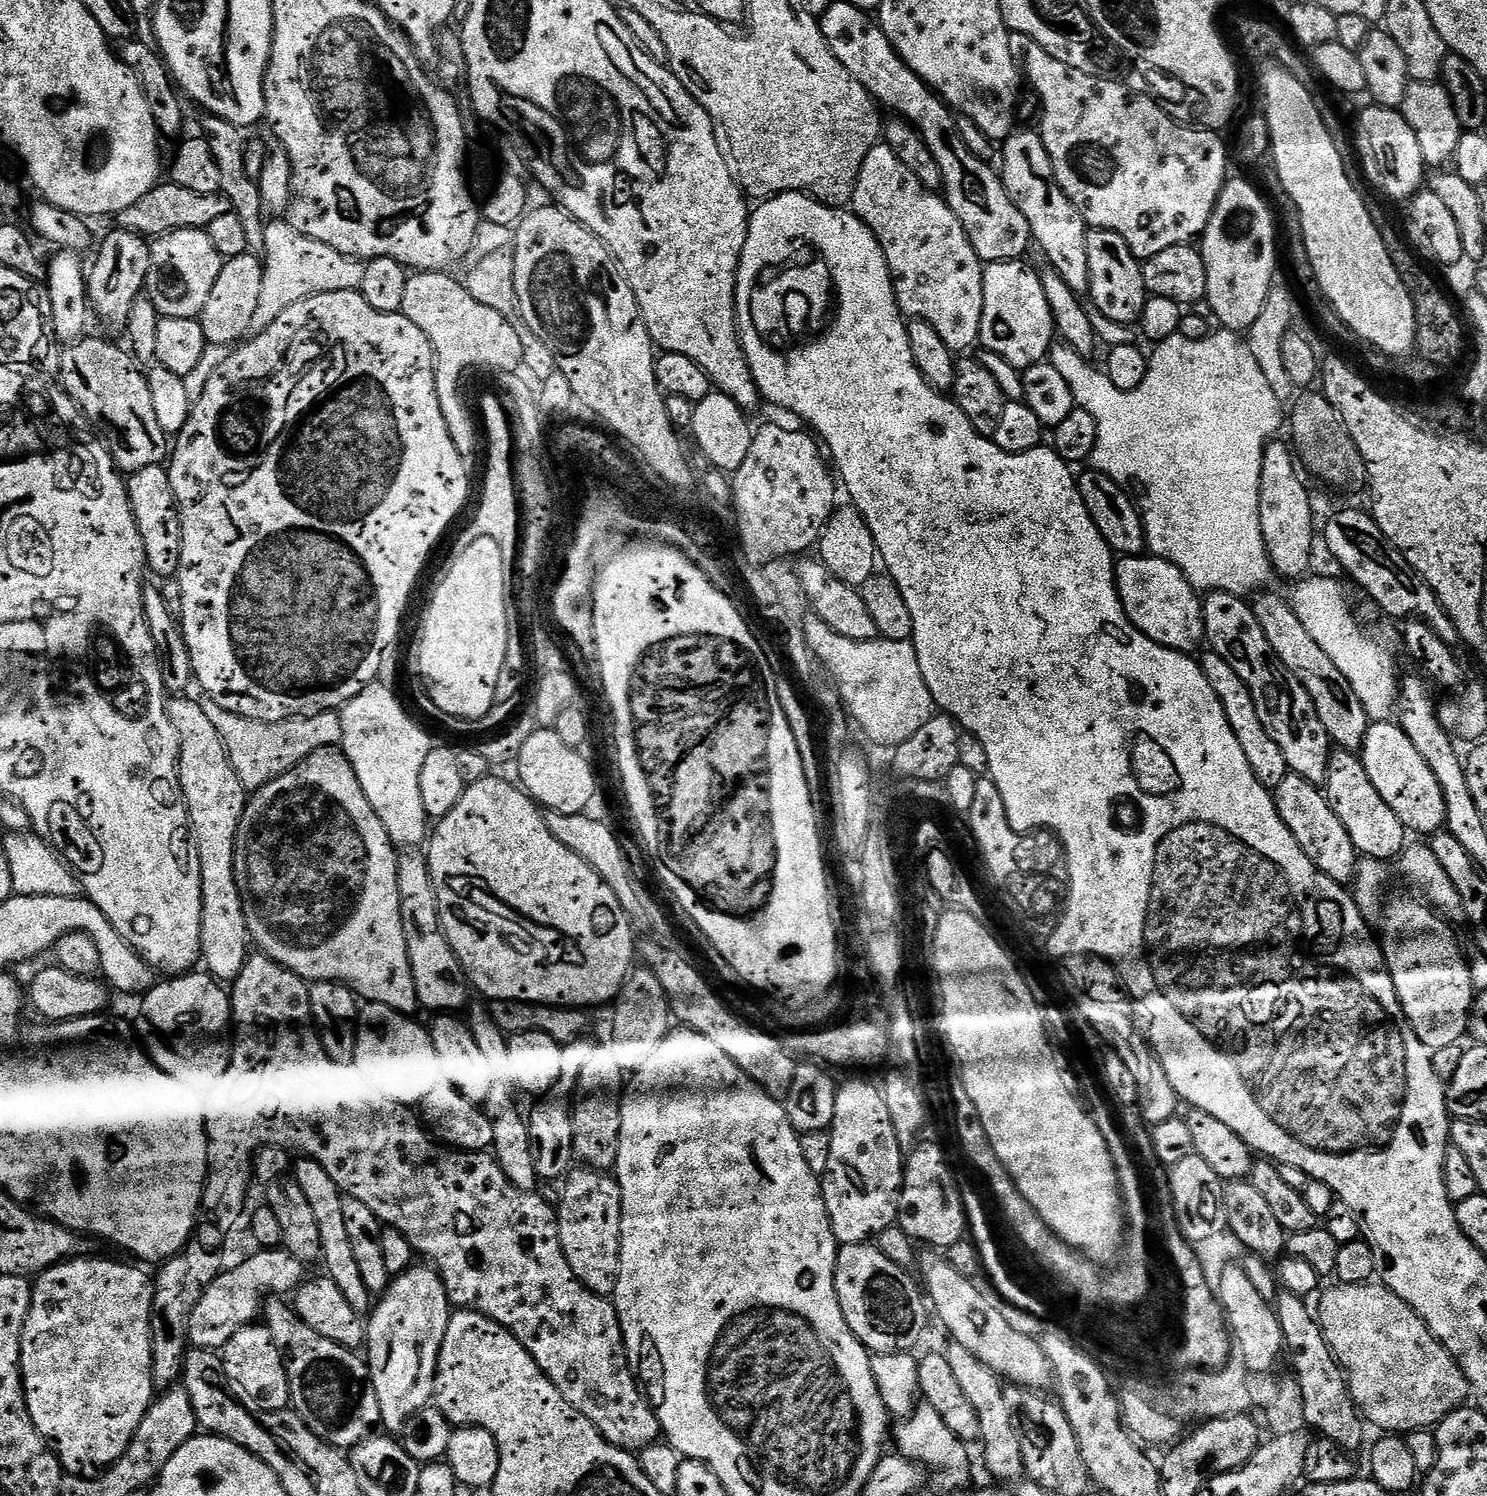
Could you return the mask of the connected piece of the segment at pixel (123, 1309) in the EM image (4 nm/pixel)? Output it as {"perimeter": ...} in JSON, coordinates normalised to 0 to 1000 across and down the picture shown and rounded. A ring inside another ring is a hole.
{"perimeter":[[[52,841],[44,842],[42,845],[37,845],[24,854],[22,859],[22,870],[17,878],[17,884],[13,895],[13,920],[16,924],[17,940],[20,943],[20,948],[32,965],[35,971],[40,975],[40,981],[46,987],[61,988],[75,981],[79,975],[87,967],[91,961],[95,948],[100,945],[100,941],[104,935],[102,926],[102,864],[103,856],[94,848],[88,848],[86,845],[80,845],[78,842],[65,842],[65,841]]]}

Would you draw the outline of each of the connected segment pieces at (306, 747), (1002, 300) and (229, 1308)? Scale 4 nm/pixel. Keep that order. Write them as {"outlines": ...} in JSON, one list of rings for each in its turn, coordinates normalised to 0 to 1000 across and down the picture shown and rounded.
{"outlines":[[[[134,468],[136,475],[141,480],[144,488],[147,488],[147,493],[153,502],[155,509],[164,523],[165,527],[171,528],[179,525],[184,520],[192,517],[198,512],[200,512],[208,504],[215,503],[217,500],[226,500],[230,495],[230,483],[228,475],[217,476],[210,479],[201,479],[197,481],[190,481],[180,484],[176,481],[163,480],[160,477],[155,477],[149,475],[149,472],[143,468]]],[[[664,178],[662,180],[662,204],[660,205],[660,221],[658,229],[664,235],[671,237],[679,242],[679,245],[690,247],[693,243],[699,243],[707,235],[711,227],[710,216],[706,207],[706,202],[703,202],[703,194],[699,188],[699,182],[694,179],[683,179],[686,178]]],[[[175,836],[173,840],[162,844],[159,848],[154,847],[137,862],[126,889],[126,898],[129,901],[149,902],[160,889],[173,884],[179,868],[191,868],[198,864],[206,855],[206,846],[192,836]]]]}

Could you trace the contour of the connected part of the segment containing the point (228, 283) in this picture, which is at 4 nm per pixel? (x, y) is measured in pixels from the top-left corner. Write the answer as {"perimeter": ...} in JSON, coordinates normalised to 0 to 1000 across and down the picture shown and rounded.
{"perimeter":[[[165,170],[151,174],[147,189],[144,189],[144,194],[141,194],[141,199],[139,199],[139,205],[133,212],[141,230],[159,231],[167,224],[168,215],[171,215],[171,207],[174,207],[174,199],[176,197],[177,185],[174,170]]]}

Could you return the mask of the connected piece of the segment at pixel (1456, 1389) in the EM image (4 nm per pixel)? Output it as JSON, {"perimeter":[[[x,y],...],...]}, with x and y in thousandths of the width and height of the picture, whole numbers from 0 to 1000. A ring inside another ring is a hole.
{"perimeter":[[[927,857],[919,858],[902,858],[898,861],[891,860],[888,869],[886,882],[888,888],[907,921],[907,931],[912,938],[915,947],[931,959],[946,959],[954,955],[965,955],[978,941],[988,938],[989,928],[985,916],[971,902],[970,897],[962,892],[959,884],[940,865]]]}

